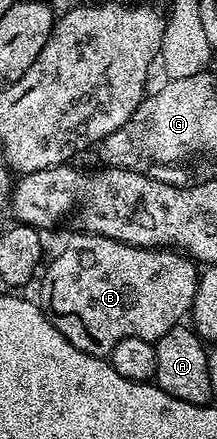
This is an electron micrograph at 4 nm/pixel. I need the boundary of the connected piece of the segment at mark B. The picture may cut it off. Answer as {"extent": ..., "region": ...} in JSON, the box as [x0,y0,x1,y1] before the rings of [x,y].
{"extent":[37,233,201,358],"region":[[[78,233],[52,260],[51,267],[42,271],[43,287],[37,297],[44,314],[50,317],[57,332],[61,332],[73,348],[81,348],[81,352],[92,354],[94,358],[107,358],[121,340],[140,338],[155,342],[190,315],[201,270],[188,255],[174,248],[130,246],[100,234]]]}

